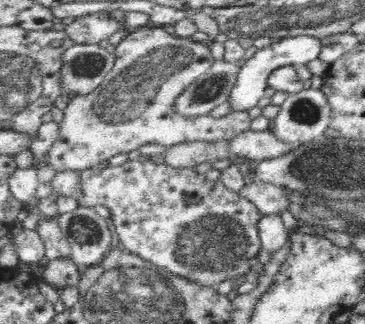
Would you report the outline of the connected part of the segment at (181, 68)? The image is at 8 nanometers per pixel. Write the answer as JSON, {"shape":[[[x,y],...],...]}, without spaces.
{"shape":[[[129,29],[129,34],[114,47],[115,64],[112,71],[104,78],[104,81],[91,94],[75,96],[63,110],[63,120],[59,123],[59,136],[53,143],[47,154],[41,159],[33,159],[31,167],[40,169],[40,165],[47,165],[54,171],[84,171],[88,168],[96,168],[100,161],[114,157],[115,153],[125,156],[130,151],[146,145],[157,143],[164,147],[194,142],[194,141],[222,141],[230,140],[242,131],[250,129],[252,116],[249,111],[233,111],[222,117],[214,118],[210,114],[189,117],[174,112],[174,101],[202,74],[210,69],[215,60],[211,54],[208,43],[196,42],[192,38],[176,37],[170,29]]]}

